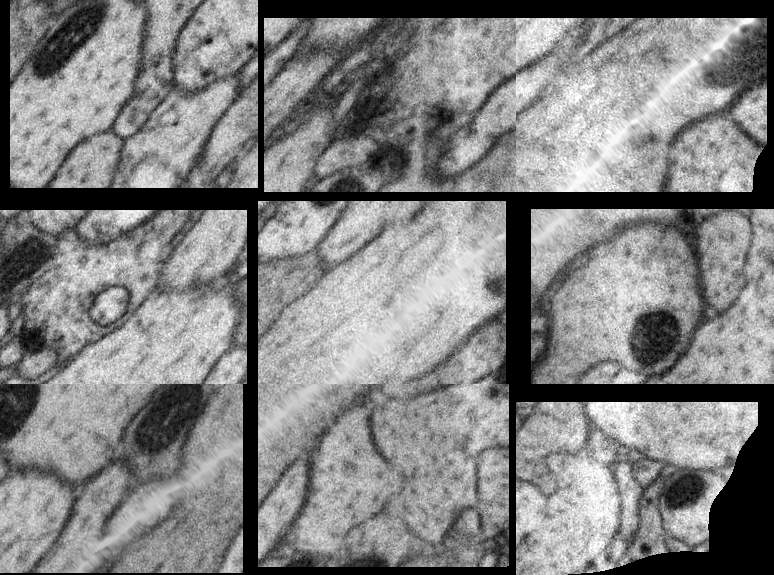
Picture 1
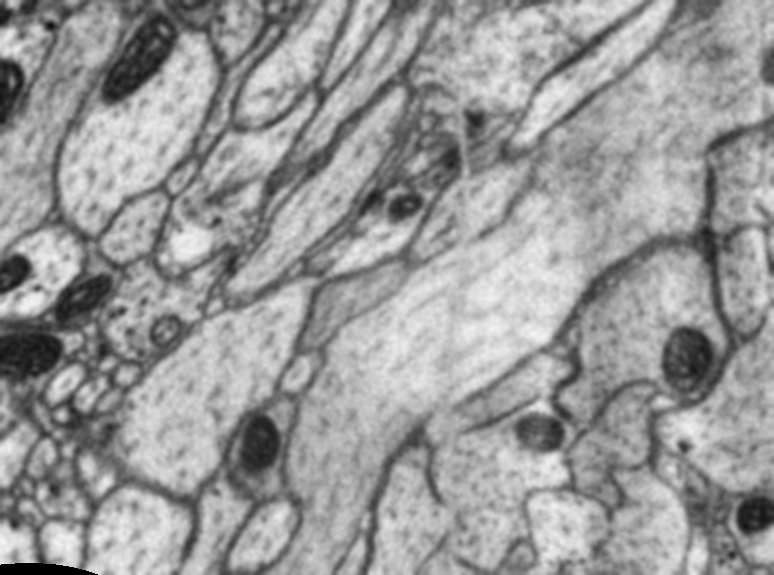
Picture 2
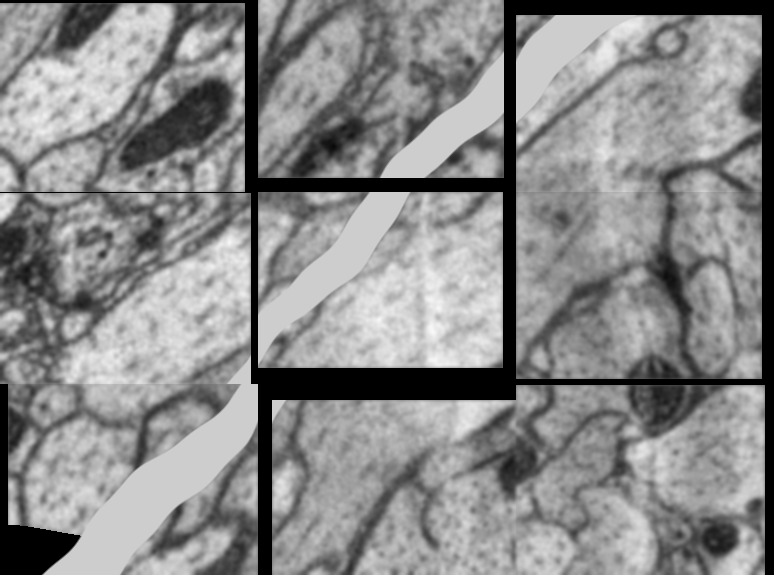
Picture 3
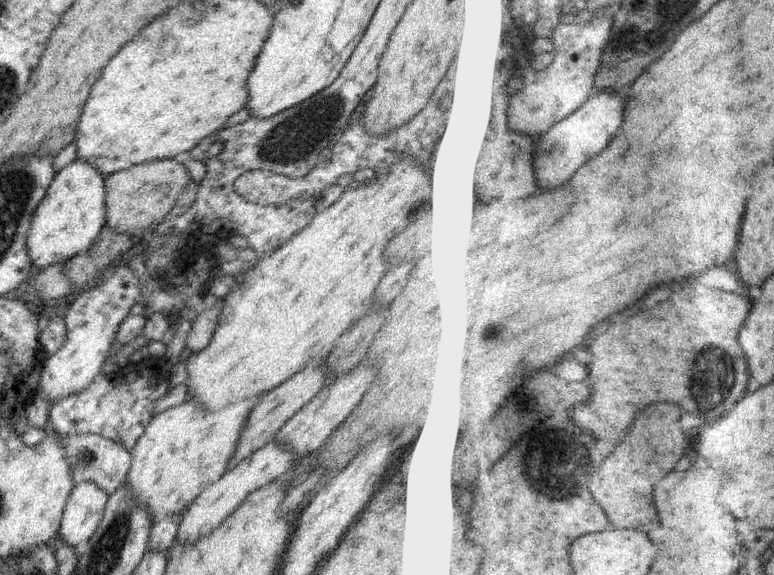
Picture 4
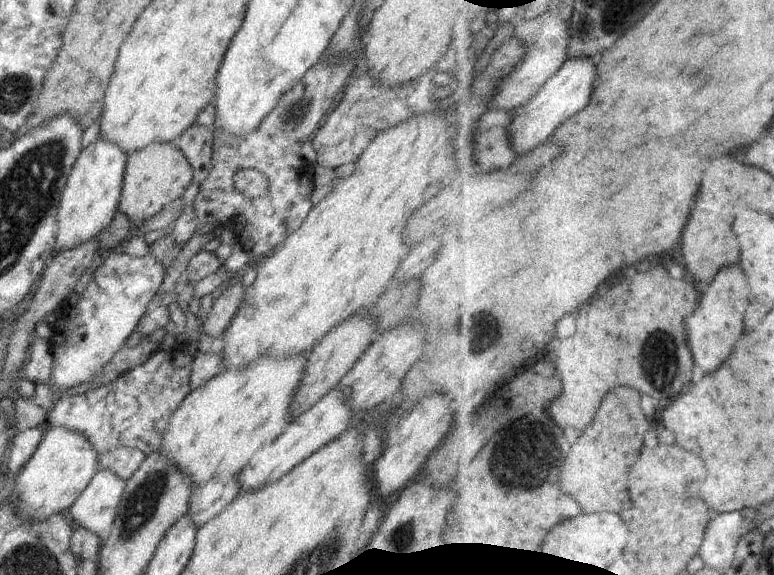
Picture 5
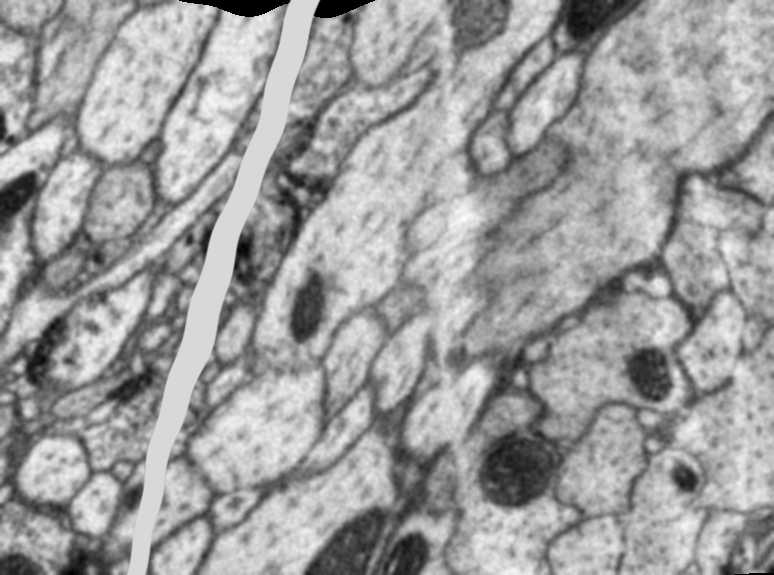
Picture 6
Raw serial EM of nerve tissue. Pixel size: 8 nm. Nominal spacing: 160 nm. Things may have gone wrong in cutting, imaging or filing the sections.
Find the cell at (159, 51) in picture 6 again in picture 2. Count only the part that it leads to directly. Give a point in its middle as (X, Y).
(151, 109)

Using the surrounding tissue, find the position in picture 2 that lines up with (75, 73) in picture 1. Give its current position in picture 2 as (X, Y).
(124, 127)

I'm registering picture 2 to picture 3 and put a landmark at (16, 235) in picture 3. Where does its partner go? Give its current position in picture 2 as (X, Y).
(93, 283)

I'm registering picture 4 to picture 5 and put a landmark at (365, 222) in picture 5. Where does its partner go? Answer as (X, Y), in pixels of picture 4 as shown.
(369, 223)

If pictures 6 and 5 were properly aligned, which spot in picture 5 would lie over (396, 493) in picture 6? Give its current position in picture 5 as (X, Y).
(393, 467)

